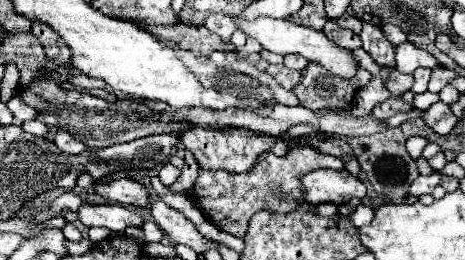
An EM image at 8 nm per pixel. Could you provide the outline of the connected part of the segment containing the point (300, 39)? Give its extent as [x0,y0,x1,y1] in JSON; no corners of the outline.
[234,17,358,79]

